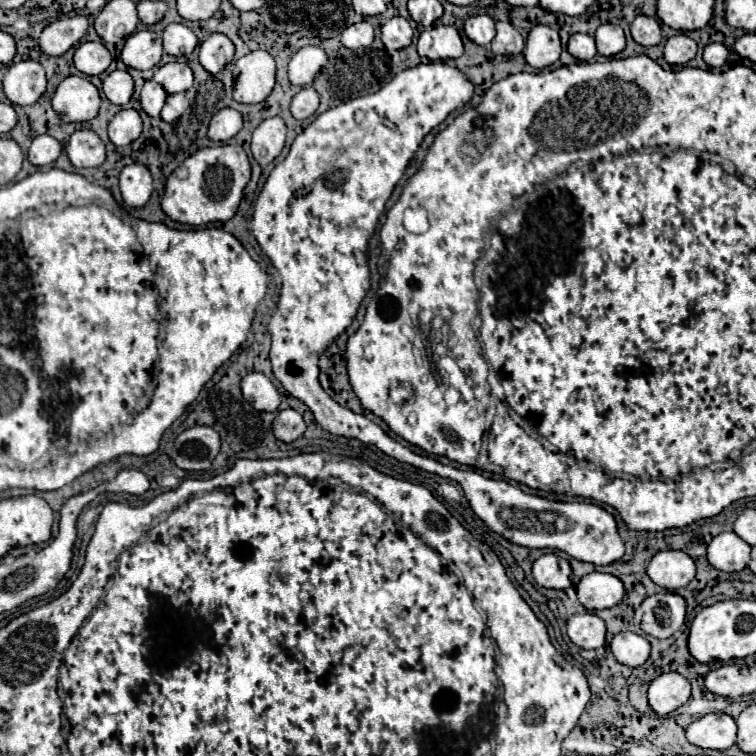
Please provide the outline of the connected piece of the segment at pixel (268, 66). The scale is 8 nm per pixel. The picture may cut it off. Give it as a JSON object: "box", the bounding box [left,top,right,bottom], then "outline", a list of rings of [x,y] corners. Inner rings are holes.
{"box":[234,50,276,104],"outline":[[[254,50],[234,64],[234,100],[254,104],[268,98],[274,88],[276,64],[266,50]]]}

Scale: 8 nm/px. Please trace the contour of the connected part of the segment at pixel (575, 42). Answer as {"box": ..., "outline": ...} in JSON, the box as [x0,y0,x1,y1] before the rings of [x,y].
{"box":[568,34,596,60],"outline":[[[574,34],[568,40],[568,52],[576,58],[576,60],[590,60],[596,56],[596,44],[594,38],[590,34]]]}

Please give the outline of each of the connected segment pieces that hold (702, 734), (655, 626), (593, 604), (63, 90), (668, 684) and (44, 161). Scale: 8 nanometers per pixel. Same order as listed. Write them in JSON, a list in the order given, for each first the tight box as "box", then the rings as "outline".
[{"box":[686,714,736,750],"outline":[[[706,714],[686,728],[690,744],[712,750],[726,750],[736,744],[736,722],[728,714]]]},{"box":[642,592,686,638],"outline":[[[676,592],[648,596],[642,602],[642,632],[656,638],[670,638],[686,620],[686,600]]]},{"box":[576,572,626,612],"outline":[[[600,572],[586,574],[578,582],[576,592],[578,592],[578,600],[582,602],[582,606],[590,612],[602,610],[602,608],[612,608],[626,594],[620,578],[616,578],[612,574],[600,574]]]},{"box":[52,76,100,122],"outline":[[[68,76],[52,96],[52,108],[64,122],[88,122],[98,114],[100,94],[84,76]]]},{"box":[648,672,690,716],"outline":[[[664,672],[652,680],[648,688],[648,702],[658,716],[666,716],[686,704],[690,698],[690,682],[678,672]]]},{"box":[28,136,62,166],"outline":[[[38,136],[32,140],[28,148],[28,162],[34,166],[48,166],[52,164],[62,152],[62,144],[52,136]]]}]

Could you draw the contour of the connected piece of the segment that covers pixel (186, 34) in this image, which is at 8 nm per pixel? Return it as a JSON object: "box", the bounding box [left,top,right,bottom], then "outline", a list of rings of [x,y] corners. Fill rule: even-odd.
{"box":[164,24,198,56],"outline":[[[168,24],[164,28],[164,52],[172,56],[188,56],[198,44],[196,34],[186,24]]]}

